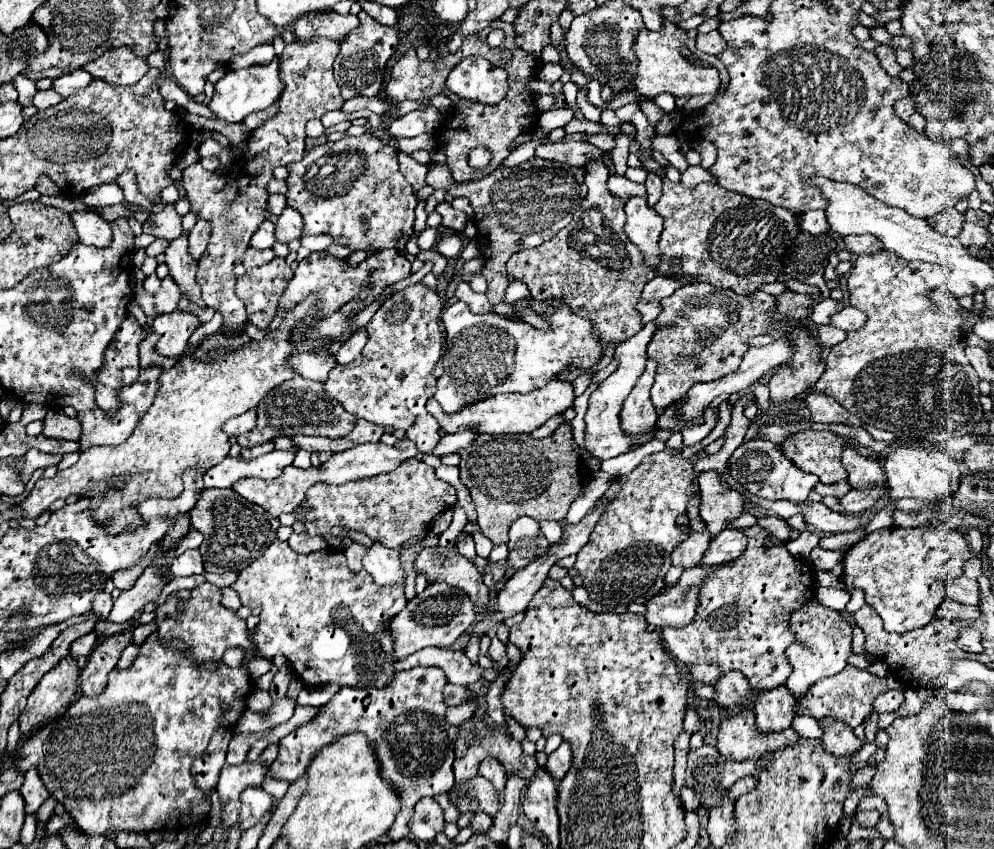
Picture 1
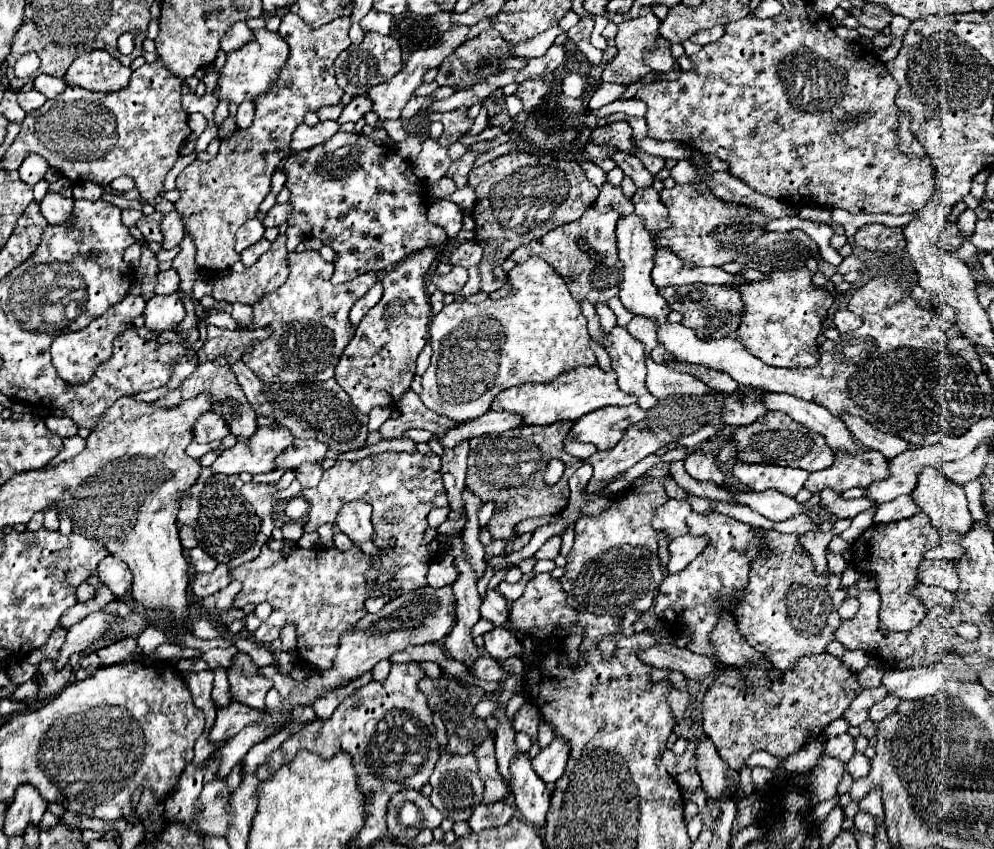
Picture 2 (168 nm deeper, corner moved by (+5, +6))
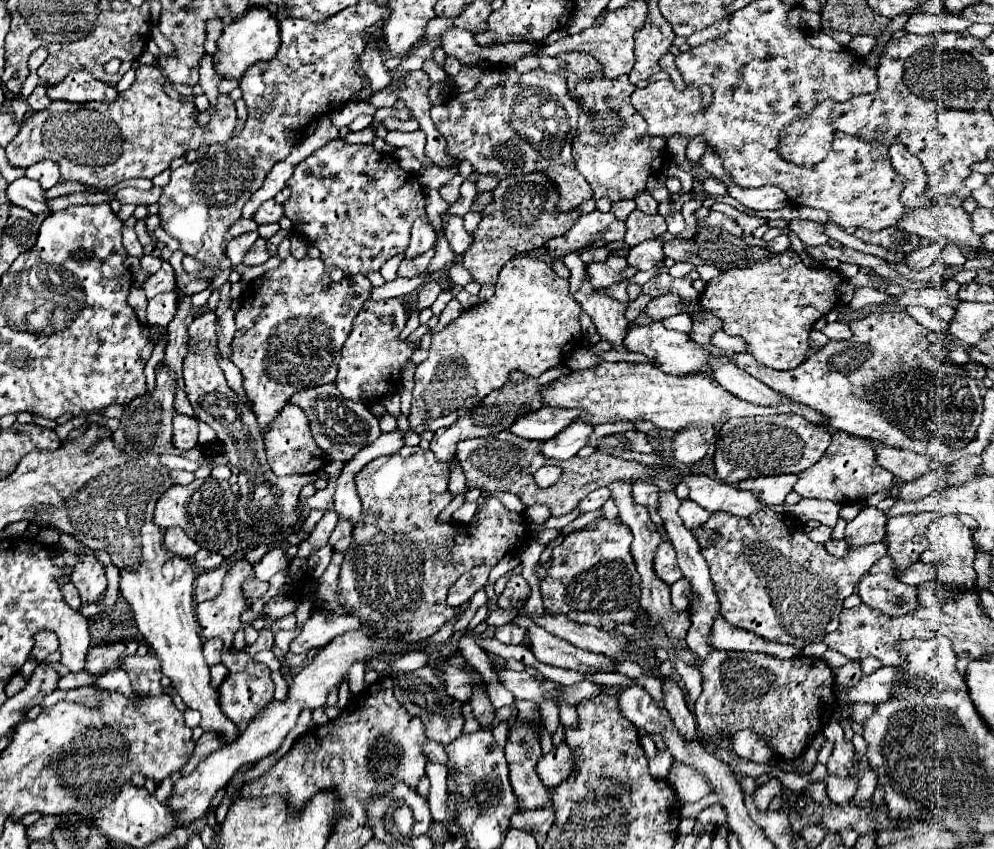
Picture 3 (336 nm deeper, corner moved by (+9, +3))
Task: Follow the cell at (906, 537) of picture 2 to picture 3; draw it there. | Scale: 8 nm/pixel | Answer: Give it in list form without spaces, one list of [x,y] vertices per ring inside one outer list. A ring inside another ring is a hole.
[[[911,513],[889,519],[883,543],[887,545],[887,557],[893,557],[895,569],[899,573],[911,567],[909,559],[917,559],[927,549],[927,539],[923,533],[927,523],[935,517],[935,513]]]

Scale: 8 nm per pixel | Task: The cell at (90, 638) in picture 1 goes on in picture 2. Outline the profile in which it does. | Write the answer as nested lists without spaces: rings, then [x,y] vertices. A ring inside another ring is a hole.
[[[55,628],[55,630],[51,632],[51,636],[49,636],[49,640],[47,640],[45,648],[43,648],[43,654],[45,654],[47,658],[49,658],[49,656],[57,656],[57,652],[61,650],[61,646],[63,646],[63,642],[65,642],[65,634],[67,634],[65,628]]]

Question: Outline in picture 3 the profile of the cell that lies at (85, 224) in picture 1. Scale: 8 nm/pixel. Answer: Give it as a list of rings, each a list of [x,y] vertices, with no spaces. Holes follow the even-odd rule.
[[[21,177],[21,179],[13,181],[13,183],[9,183],[7,197],[11,199],[13,205],[25,207],[25,209],[29,209],[35,215],[51,211],[49,203],[47,203],[49,199],[45,197],[43,187],[39,185],[39,181],[33,181],[29,177]]]

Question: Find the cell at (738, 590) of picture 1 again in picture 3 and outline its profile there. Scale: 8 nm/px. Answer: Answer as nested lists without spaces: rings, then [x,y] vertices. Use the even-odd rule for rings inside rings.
[[[685,499],[679,507],[679,517],[683,519],[683,525],[691,531],[703,527],[703,523],[707,523],[707,519],[711,517],[711,513],[703,511],[703,507],[699,507],[695,501]]]

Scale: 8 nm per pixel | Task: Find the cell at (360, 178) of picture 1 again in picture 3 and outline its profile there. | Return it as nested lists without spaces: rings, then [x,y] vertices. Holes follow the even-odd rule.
[[[333,139],[323,149],[303,159],[287,181],[291,197],[283,203],[285,215],[293,221],[293,231],[321,251],[325,271],[333,281],[341,281],[355,273],[379,271],[387,259],[407,249],[413,221],[429,221],[425,213],[425,191],[417,175],[403,171],[393,155],[377,151],[369,153],[369,147],[373,145],[351,145],[343,139]]]

